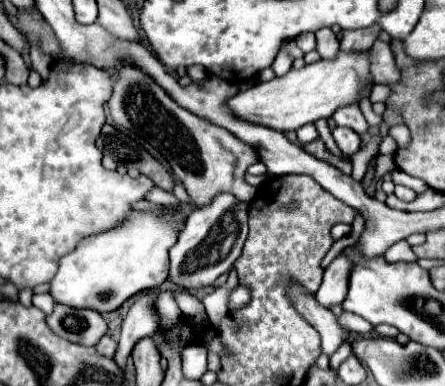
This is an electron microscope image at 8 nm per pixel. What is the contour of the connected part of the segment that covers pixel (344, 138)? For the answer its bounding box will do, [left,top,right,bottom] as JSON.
[332,127,362,155]

